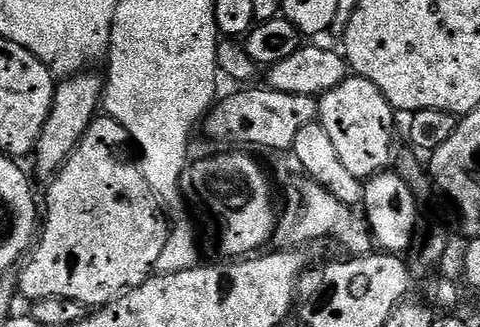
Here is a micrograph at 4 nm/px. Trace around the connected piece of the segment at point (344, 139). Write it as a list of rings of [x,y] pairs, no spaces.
[[[346,77],[335,89],[319,99],[319,121],[339,153],[351,177],[368,181],[390,166],[395,155],[393,147],[393,115],[395,109],[371,81]]]

